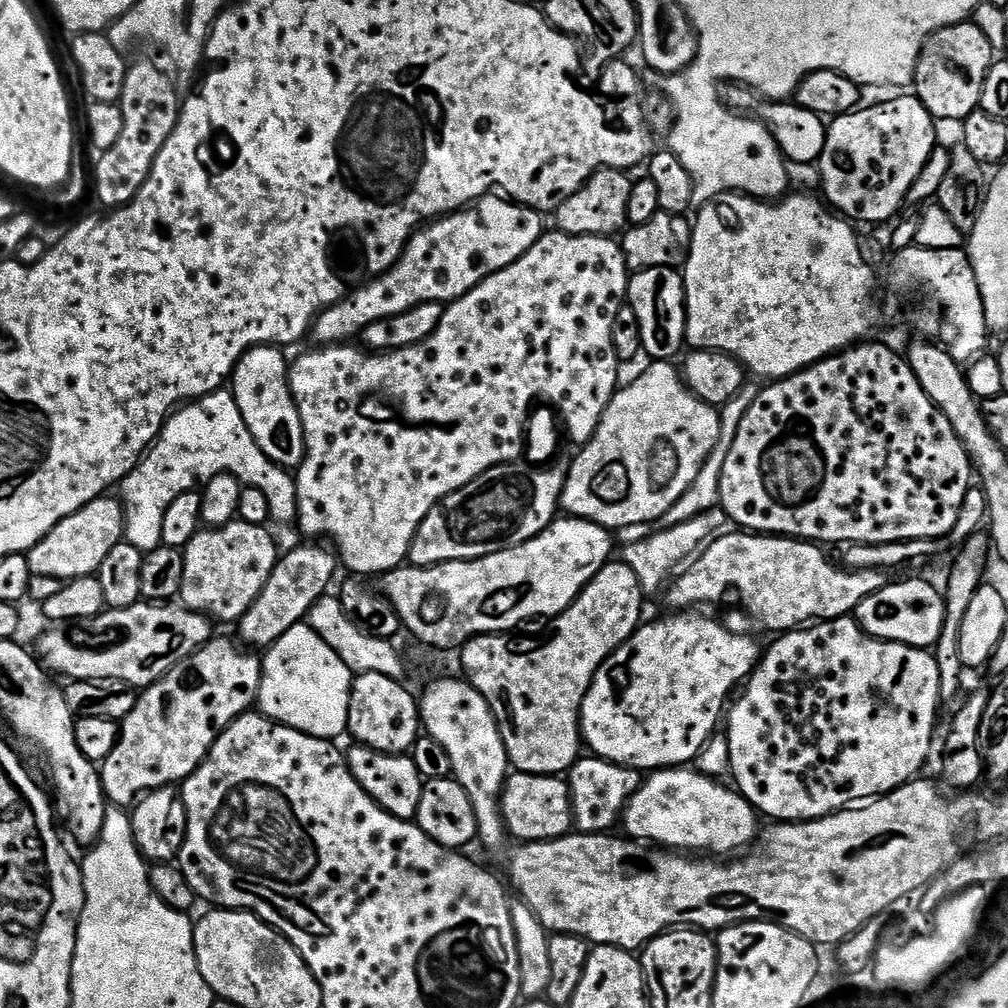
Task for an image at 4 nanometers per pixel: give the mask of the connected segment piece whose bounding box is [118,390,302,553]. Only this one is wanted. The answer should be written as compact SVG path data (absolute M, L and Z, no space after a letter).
M221 390L177 408L160 431L160 439L144 453L139 466L120 481L118 499L124 505L123 543L134 546L142 553L161 548L164 543L162 525L166 519L166 510L170 510L174 498L197 491L218 474L230 474L238 478L241 485L262 490L262 494L266 494L266 502L270 502L270 514L275 523L288 524L297 519L296 511L302 496L301 493L296 493L296 484L292 481L293 473L266 458L266 454L262 454L258 442L254 442L254 434L250 434L250 426L246 426L246 418L242 418L242 410L238 410L238 402L232 397L231 391Z

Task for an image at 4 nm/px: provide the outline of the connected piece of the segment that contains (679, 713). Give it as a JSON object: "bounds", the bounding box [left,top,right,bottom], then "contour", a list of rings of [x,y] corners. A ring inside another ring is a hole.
{"bounds":[580,610,762,770],"contour":[[[680,610],[665,620],[641,623],[636,633],[602,662],[580,707],[580,734],[591,755],[637,770],[678,768],[695,761],[698,750],[717,731],[716,723],[721,723],[730,697],[751,676],[762,655],[762,648],[750,637],[735,636],[718,621],[698,613]]]}

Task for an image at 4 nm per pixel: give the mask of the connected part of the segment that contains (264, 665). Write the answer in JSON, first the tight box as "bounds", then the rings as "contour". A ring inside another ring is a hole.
{"bounds":[256,622,354,741],"contour":[[[301,622],[290,626],[278,642],[271,644],[263,653],[260,666],[260,689],[256,695],[258,701],[258,711],[260,715],[267,716],[269,720],[276,720],[280,724],[290,726],[294,730],[302,730],[302,734],[310,734],[314,738],[335,741],[336,736],[344,736],[348,730],[348,715],[350,714],[350,694],[352,693],[352,682],[354,674],[318,638],[318,634],[308,625],[307,622]]]}

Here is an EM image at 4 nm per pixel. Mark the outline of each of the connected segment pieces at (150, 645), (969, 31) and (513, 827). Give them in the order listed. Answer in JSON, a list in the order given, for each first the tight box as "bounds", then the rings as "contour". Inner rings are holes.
[{"bounds":[38,602,214,690],"contour":[[[141,602],[129,608],[105,610],[100,613],[98,624],[104,628],[121,628],[128,637],[113,648],[83,648],[64,632],[48,632],[41,638],[38,651],[45,669],[57,677],[68,676],[69,681],[122,678],[122,682],[143,690],[161,680],[178,662],[198,651],[214,636],[214,624],[209,617],[191,612],[176,602]]]},{"bounds":[914,22,993,121],"contour":[[[965,22],[946,26],[924,44],[916,67],[914,95],[920,99],[922,106],[926,106],[926,110],[930,110],[933,120],[952,118],[964,121],[970,113],[979,109],[982,86],[993,63],[990,42],[976,24]]]},{"bounds":[500,771,573,841],"contour":[[[513,771],[504,784],[504,797],[500,799],[500,808],[504,812],[504,827],[517,836],[517,841],[556,840],[573,831],[572,795],[568,793],[568,781],[560,776],[535,776],[525,772]]]}]

